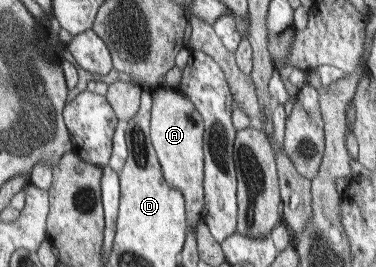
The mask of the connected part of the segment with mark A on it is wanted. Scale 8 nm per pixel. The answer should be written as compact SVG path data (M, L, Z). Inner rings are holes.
M153 89L150 119L150 141L156 151L164 179L172 189L178 189L184 197L187 217L187 233L196 232L196 223L204 210L204 155L203 117L197 107L176 89Z

